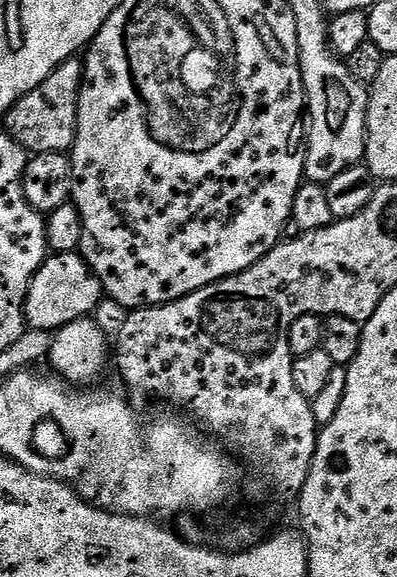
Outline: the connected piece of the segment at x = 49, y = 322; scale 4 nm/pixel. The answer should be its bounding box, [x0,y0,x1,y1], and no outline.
[25,252,104,331]

